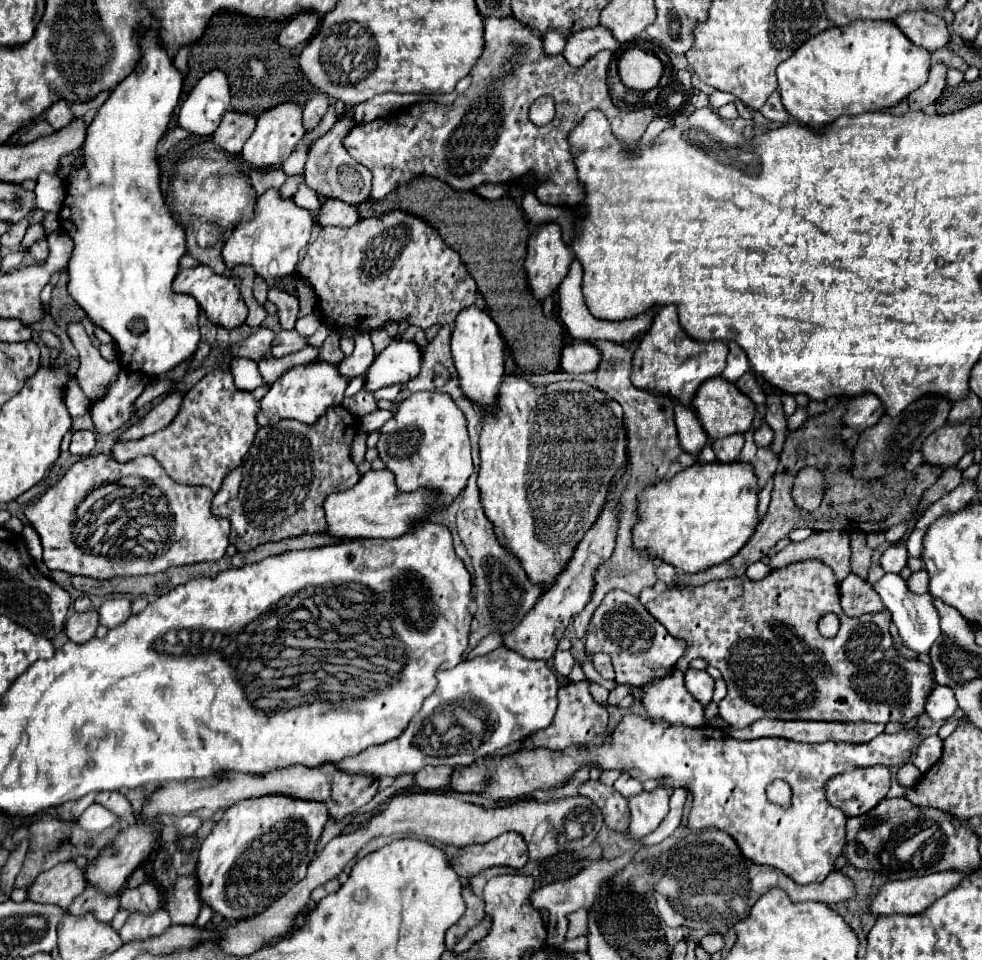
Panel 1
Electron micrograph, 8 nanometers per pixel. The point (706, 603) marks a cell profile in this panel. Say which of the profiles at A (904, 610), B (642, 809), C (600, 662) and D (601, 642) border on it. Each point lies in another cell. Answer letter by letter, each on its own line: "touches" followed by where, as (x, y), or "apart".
A: touches (891, 613)
B: apart
C: apart
D: touches (665, 629)

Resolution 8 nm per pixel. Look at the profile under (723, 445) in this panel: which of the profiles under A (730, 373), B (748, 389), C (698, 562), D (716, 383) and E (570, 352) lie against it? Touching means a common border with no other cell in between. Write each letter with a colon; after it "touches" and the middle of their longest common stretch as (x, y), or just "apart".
A: apart
B: apart
C: touches (726, 463)
D: touches (729, 434)
E: apart

